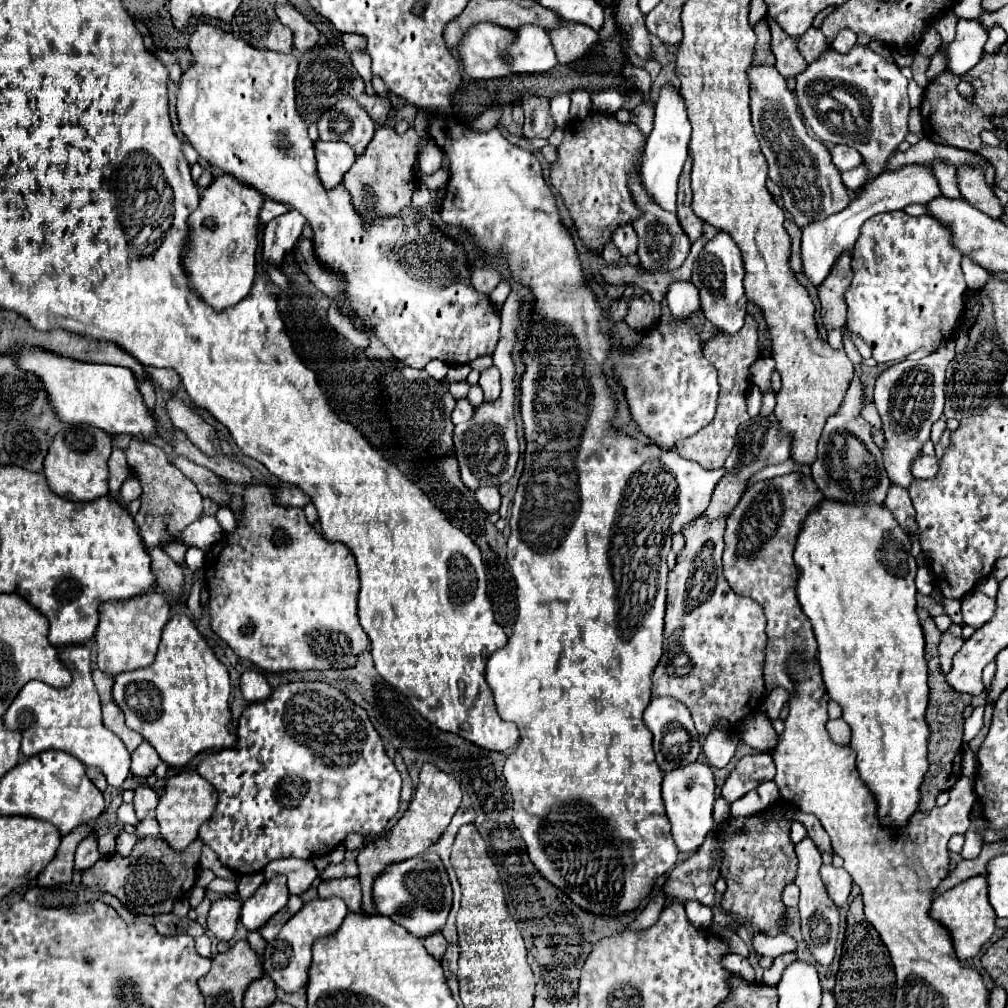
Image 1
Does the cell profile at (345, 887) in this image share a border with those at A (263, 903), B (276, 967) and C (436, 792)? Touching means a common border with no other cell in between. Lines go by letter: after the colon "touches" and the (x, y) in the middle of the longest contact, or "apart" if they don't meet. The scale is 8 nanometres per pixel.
A: apart
B: touches (336, 897)
C: touches (361, 892)

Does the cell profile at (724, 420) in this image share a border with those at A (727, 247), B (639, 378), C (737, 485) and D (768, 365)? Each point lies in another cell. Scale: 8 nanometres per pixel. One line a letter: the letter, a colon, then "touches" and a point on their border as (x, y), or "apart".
A: touches (738, 330)
B: touches (717, 395)
C: touches (734, 441)
D: touches (750, 368)

